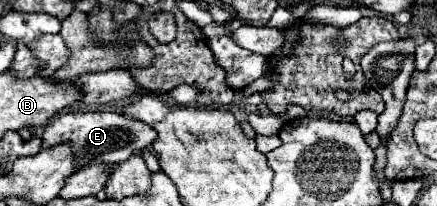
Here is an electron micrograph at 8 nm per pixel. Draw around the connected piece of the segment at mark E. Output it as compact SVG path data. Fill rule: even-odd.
M68 112L54 118L44 128L42 148L56 146L58 142L70 140L74 142L74 154L82 158L82 166L88 166L94 162L124 162L132 156L132 152L140 152L146 146L152 146L156 138L158 134L154 128L118 112L76 112L76 114Z

